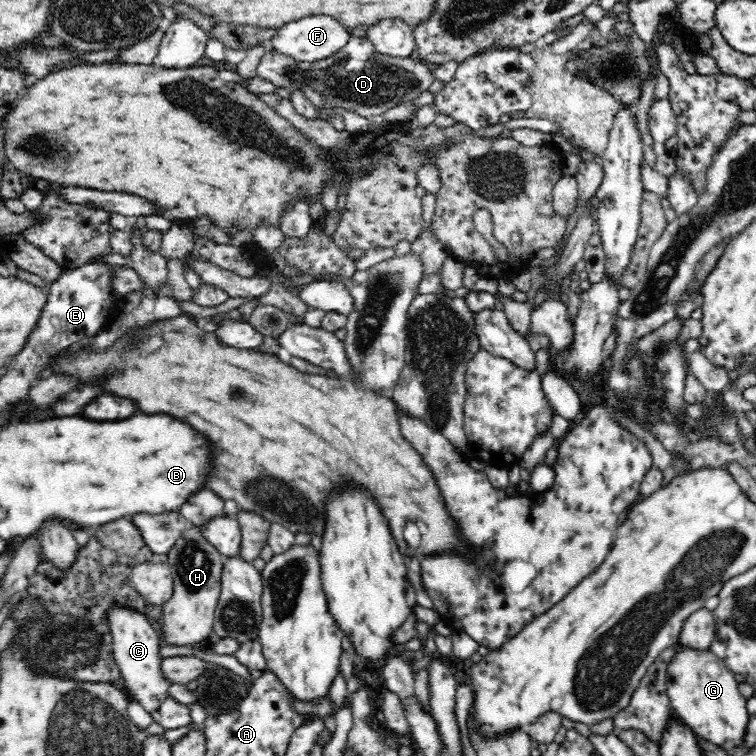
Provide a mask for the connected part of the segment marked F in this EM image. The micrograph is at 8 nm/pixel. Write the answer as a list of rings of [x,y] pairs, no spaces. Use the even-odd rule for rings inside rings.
[[[314,15],[292,20],[276,29],[276,36],[267,45],[297,62],[320,62],[336,55],[348,43],[351,32],[333,16]]]

